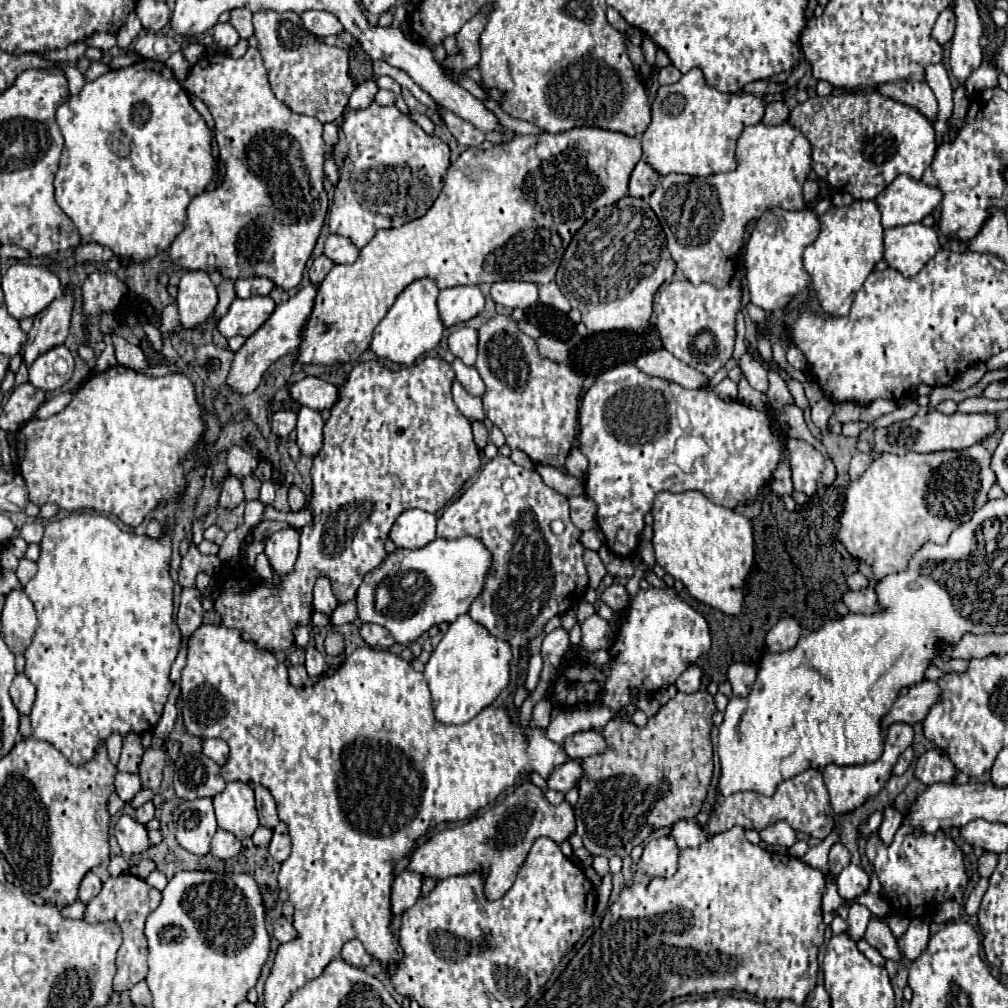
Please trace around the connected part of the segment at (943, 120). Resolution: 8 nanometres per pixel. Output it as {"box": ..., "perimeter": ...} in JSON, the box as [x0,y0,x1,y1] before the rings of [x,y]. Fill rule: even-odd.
{"box":[926,63,952,145],"perimeter":[[[936,63],[936,65],[928,65],[926,67],[926,83],[930,85],[930,89],[934,91],[936,99],[938,99],[938,105],[940,105],[940,113],[938,113],[938,121],[934,123],[934,131],[936,131],[936,141],[940,145],[942,141],[942,135],[948,131],[948,117],[952,113],[952,85],[948,81],[948,73],[944,69],[942,63]]]}

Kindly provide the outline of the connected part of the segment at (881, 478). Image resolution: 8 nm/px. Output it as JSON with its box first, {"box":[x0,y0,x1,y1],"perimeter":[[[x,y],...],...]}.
{"box":[838,443,996,579],"perimeter":[[[982,443],[964,449],[962,453],[956,451],[940,451],[940,453],[906,453],[906,455],[880,455],[866,473],[848,483],[844,509],[840,517],[838,539],[848,549],[852,557],[866,561],[872,573],[878,579],[884,579],[888,573],[906,571],[908,561],[924,543],[946,543],[950,533],[966,523],[976,509],[980,509],[988,497],[988,489],[996,483],[996,475],[990,469],[990,453],[984,449]]]}

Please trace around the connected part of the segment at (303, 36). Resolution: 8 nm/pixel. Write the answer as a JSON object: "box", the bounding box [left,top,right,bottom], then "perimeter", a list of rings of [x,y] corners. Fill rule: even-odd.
{"box":[254,9,356,123],"perimeter":[[[270,9],[258,11],[254,15],[254,37],[258,39],[258,49],[262,53],[264,67],[268,71],[268,81],[270,81],[272,93],[286,107],[290,107],[290,111],[300,113],[300,115],[316,117],[320,123],[334,121],[344,113],[344,109],[348,105],[348,99],[350,99],[352,91],[356,89],[356,85],[354,85],[354,81],[348,73],[348,49],[326,45],[326,43],[318,41],[314,35],[310,35],[306,31],[306,27],[302,25],[300,15],[292,13],[292,11],[286,11],[286,13],[276,13],[276,11],[270,11]]]}

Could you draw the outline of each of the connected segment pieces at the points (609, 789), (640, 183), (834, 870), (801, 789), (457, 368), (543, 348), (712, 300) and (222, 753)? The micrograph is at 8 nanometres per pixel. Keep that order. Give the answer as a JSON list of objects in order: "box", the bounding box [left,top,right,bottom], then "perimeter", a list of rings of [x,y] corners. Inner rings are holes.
[{"box":[574,693,716,857],"perimeter":[[[676,693],[658,715],[650,717],[644,729],[634,723],[608,721],[602,729],[602,735],[608,741],[608,751],[592,755],[582,761],[584,779],[580,781],[580,797],[574,805],[576,815],[576,833],[584,839],[584,847],[592,855],[606,857],[626,857],[632,847],[640,845],[652,831],[660,827],[670,827],[678,819],[692,819],[698,815],[712,781],[714,771],[714,747],[710,741],[712,715],[716,711],[714,699],[710,693]]]},{"box":[628,161,660,199],"perimeter":[[[638,161],[630,175],[628,195],[638,197],[638,199],[648,199],[650,193],[654,191],[654,187],[658,185],[658,179],[660,179],[660,175],[646,161]]]},{"box":[828,841,850,877],"perimeter":[[[838,841],[830,847],[830,855],[828,855],[828,867],[830,867],[830,875],[838,877],[840,871],[850,863],[850,853],[848,849]]]},{"box":[706,769,834,839],"perimeter":[[[806,769],[804,773],[786,779],[778,785],[776,793],[772,797],[764,797],[754,791],[736,793],[730,797],[718,795],[718,803],[714,807],[714,817],[706,823],[710,833],[728,831],[734,825],[740,825],[744,829],[764,829],[776,821],[786,821],[792,829],[802,831],[810,837],[824,839],[834,829],[834,811],[830,809],[830,799],[826,795],[826,785],[822,783],[822,773],[818,769]]]},{"box":[452,359,484,395],"perimeter":[[[454,359],[452,363],[456,379],[460,381],[460,385],[470,393],[470,395],[484,395],[484,381],[478,375],[478,371],[474,367],[464,365],[460,359]]]},{"box":[536,335,568,363],"perimeter":[[[542,335],[536,339],[536,345],[538,345],[538,353],[542,357],[556,361],[556,363],[568,363],[568,345],[566,343]]]},{"box":[654,280,742,377],"perimeter":[[[672,280],[664,283],[658,291],[658,299],[654,305],[658,315],[656,329],[660,333],[664,347],[682,363],[702,371],[706,377],[712,377],[732,357],[734,337],[736,337],[734,321],[736,321],[736,313],[740,311],[740,301],[742,301],[742,291],[732,285],[724,289],[714,289],[712,285],[706,283],[692,285],[688,280]],[[702,331],[708,331],[714,343],[710,351],[704,353],[694,345]]]},{"box":[202,739,228,767],"perimeter":[[[206,739],[202,745],[204,745],[204,755],[206,757],[216,761],[220,767],[226,763],[226,759],[228,759],[228,745],[226,745],[224,739]]]}]

